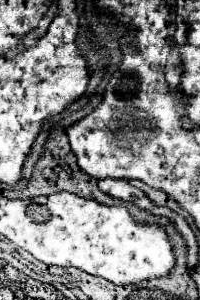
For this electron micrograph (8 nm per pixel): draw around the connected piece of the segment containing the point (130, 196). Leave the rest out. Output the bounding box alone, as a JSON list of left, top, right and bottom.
[98,178,138,202]

